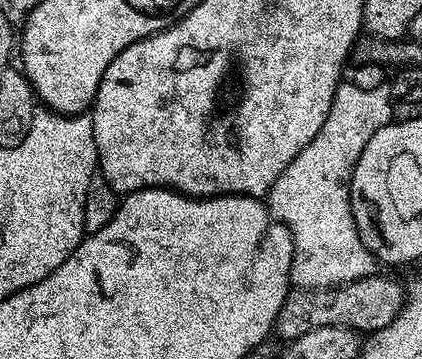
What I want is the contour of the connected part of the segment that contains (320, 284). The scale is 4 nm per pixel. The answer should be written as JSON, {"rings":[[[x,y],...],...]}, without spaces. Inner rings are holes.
{"rings":[[[353,80],[339,82],[324,128],[316,132],[312,144],[308,144],[308,148],[284,168],[280,180],[272,184],[268,195],[270,215],[289,228],[294,241],[290,280],[295,287],[325,290],[327,286],[342,286],[375,273],[376,259],[354,226],[350,185],[364,144],[393,118],[394,100],[389,85],[365,90],[356,88]]]}

